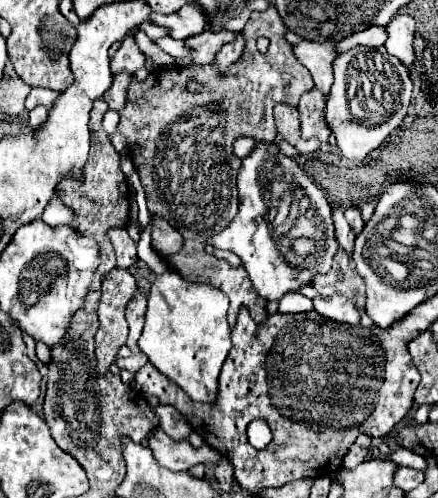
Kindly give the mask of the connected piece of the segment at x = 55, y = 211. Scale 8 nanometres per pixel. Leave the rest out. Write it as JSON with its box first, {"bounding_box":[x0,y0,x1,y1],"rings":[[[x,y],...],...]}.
{"bounding_box":[41,199,75,227],"rings":[[[53,199],[49,205],[47,205],[47,209],[43,211],[43,217],[41,217],[47,225],[51,225],[51,227],[57,227],[57,225],[63,225],[63,223],[67,223],[67,225],[71,225],[71,221],[75,221],[75,217],[73,217],[73,213],[63,205],[63,203],[59,203],[59,199]]]}

